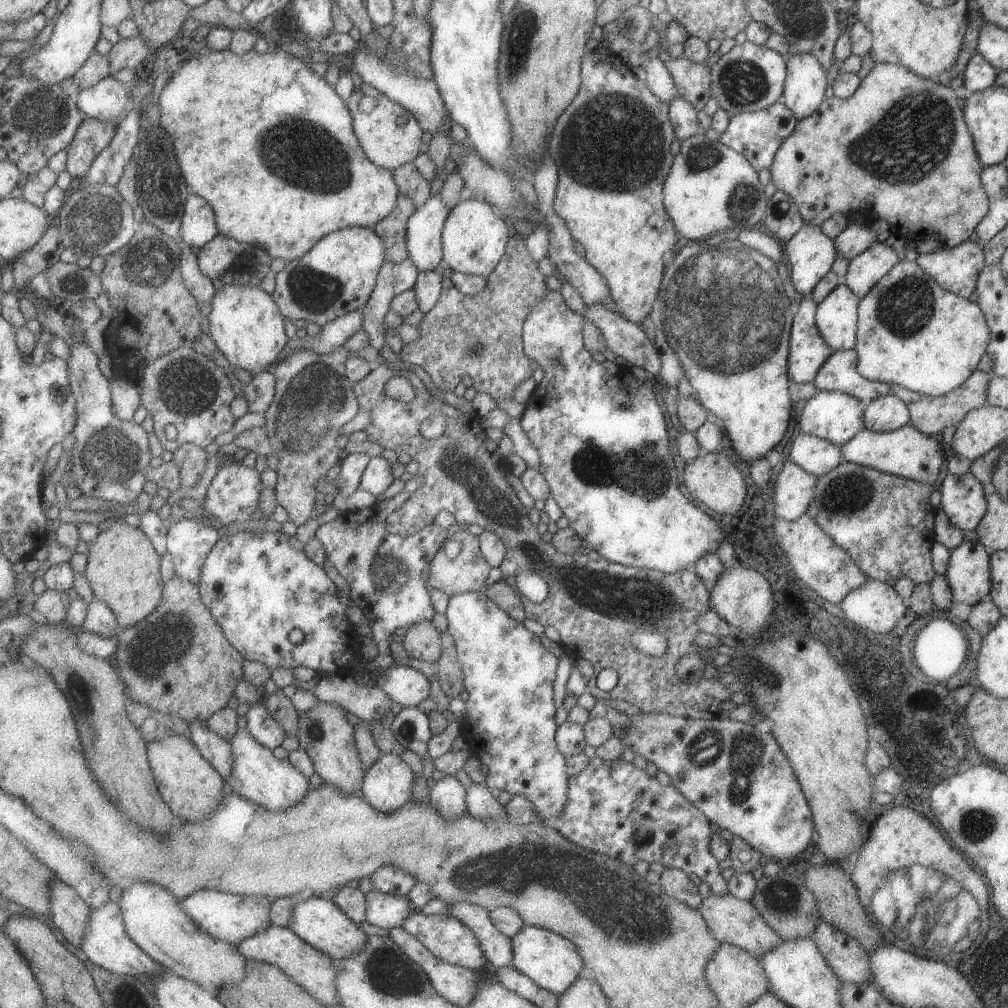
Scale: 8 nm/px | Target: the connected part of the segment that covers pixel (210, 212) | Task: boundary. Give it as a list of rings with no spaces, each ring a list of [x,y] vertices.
[[[197,194],[189,195],[181,227],[184,242],[201,249],[219,233],[216,214],[210,202]]]

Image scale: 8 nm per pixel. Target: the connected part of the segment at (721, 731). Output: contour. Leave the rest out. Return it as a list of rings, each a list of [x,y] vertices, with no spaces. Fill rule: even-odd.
[[[639,711],[638,714],[629,716],[629,722],[626,725],[621,725],[620,728],[624,732],[624,737],[619,740],[621,740],[625,746],[629,747],[633,754],[642,756],[646,762],[654,764],[657,770],[665,772],[673,788],[678,790],[697,810],[700,810],[715,830],[727,830],[733,837],[741,838],[741,840],[744,840],[751,848],[754,848],[757,852],[763,854],[763,856],[773,858],[773,860],[779,862],[781,865],[797,859],[797,856],[809,846],[814,832],[812,812],[805,800],[805,795],[801,790],[799,781],[794,775],[789,759],[781,750],[781,747],[771,733],[761,733],[753,727],[753,725],[746,725],[729,718],[719,719],[713,717],[712,719],[692,719],[689,717],[676,717],[675,715],[667,713],[644,713],[641,711]]]

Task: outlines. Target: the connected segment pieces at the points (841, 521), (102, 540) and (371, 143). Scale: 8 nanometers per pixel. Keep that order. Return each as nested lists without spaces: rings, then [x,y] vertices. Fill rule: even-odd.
[[[841,461],[835,468],[818,476],[813,498],[807,506],[807,513],[819,528],[855,561],[859,570],[869,579],[892,583],[898,578],[907,577],[914,584],[930,584],[936,575],[930,555],[933,536],[935,508],[931,506],[929,494],[932,485],[896,477],[883,471]]]
[[[117,519],[90,545],[86,577],[99,601],[111,607],[121,629],[147,618],[163,600],[166,583],[161,576],[161,557],[154,542],[141,528]]]
[[[363,82],[360,87],[352,91],[350,97],[345,101],[354,118],[355,132],[371,162],[394,171],[407,163],[413,163],[421,154],[421,146],[423,146],[421,138],[423,138],[424,130],[418,119],[383,91],[372,84]],[[365,96],[371,96],[375,100],[375,105],[369,112],[363,112],[359,108],[359,104]]]

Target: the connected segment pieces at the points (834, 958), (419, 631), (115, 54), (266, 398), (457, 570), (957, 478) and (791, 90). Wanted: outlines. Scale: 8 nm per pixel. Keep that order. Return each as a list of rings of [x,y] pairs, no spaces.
[[[820,918],[811,940],[841,982],[871,984],[869,953],[854,938],[835,930]]]
[[[426,620],[411,625],[403,636],[405,648],[413,659],[437,664],[442,657],[442,633],[433,620]]]
[[[139,35],[132,39],[121,38],[117,43],[114,43],[107,56],[110,60],[110,69],[112,72],[117,72],[117,70],[126,67],[134,70],[136,66],[139,66],[141,60],[145,60],[151,53],[153,51],[150,50],[144,38]]]
[[[270,370],[253,376],[245,388],[245,399],[251,413],[265,413],[276,397],[276,376]]]
[[[461,529],[450,534],[433,564],[429,566],[429,585],[449,597],[471,591],[484,592],[492,570],[492,564],[483,556],[480,536],[471,534],[468,529]]]
[[[968,471],[962,475],[947,473],[938,491],[940,507],[953,526],[963,532],[973,530],[986,511],[981,483]]]
[[[803,51],[786,58],[786,69],[779,98],[798,121],[813,113],[824,99],[826,70],[810,52]]]

